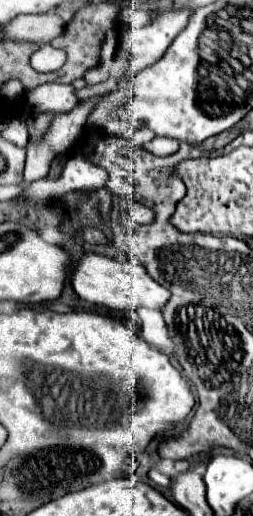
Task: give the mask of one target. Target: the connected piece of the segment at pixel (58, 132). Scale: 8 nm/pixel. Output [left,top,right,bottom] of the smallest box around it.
[26,95,104,183]

